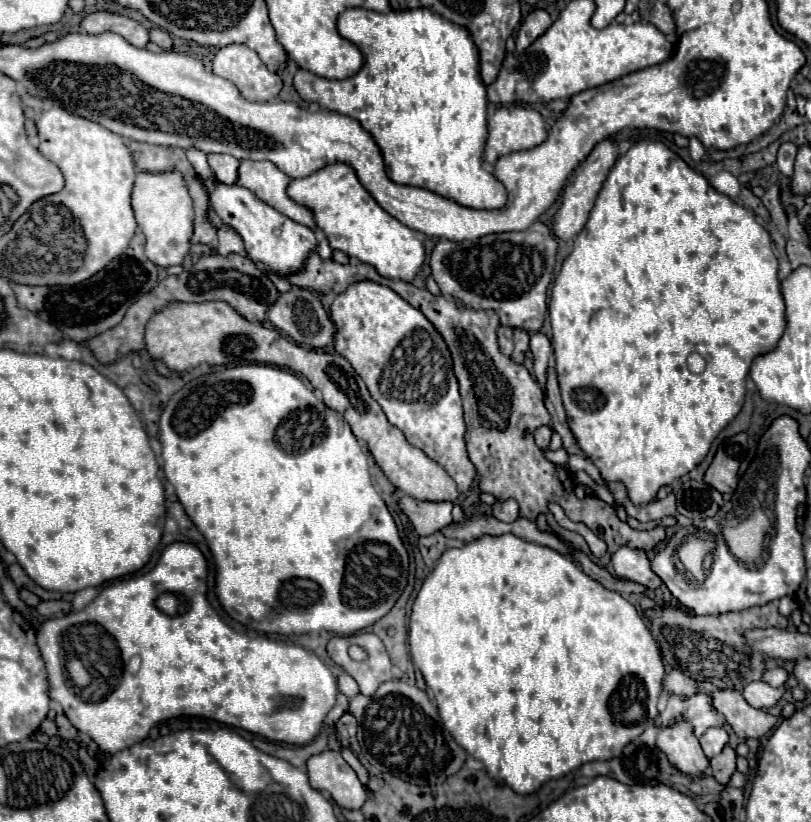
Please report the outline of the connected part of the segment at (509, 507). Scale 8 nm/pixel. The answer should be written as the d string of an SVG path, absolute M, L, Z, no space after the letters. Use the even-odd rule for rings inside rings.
M504 500L504 502L496 502L492 506L492 514L494 518L502 520L502 522L512 522L518 518L518 502L516 500Z

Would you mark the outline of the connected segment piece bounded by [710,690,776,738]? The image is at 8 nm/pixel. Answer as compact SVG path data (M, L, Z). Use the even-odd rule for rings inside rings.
M714 690L710 692L710 704L740 738L762 738L776 724L772 714L752 708L738 690Z

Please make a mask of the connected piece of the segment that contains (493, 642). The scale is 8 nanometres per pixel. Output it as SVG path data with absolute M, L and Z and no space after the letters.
M514 534L480 536L462 548L450 548L442 554L432 574L422 582L422 588L414 600L410 614L410 654L416 668L422 672L426 686L432 690L440 718L454 740L476 760L484 762L488 776L502 780L518 794L530 794L538 790L546 780L560 778L578 766L592 760L610 760L618 756L622 748L640 736L656 718L658 696L662 692L664 662L660 648L656 646L650 628L638 614L638 610L624 600L618 592L604 588L600 582L586 576L570 556L560 554L554 548L526 542Z

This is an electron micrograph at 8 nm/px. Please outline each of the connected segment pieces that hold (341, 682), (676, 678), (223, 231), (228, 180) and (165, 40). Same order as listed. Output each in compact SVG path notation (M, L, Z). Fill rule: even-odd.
M342 670L342 672L338 674L336 682L338 682L338 690L340 690L344 696L352 698L352 696L358 694L358 684L356 684L356 680L354 680L346 670Z
M670 670L670 672L666 674L664 688L666 688L670 694L682 696L682 698L688 698L688 696L692 696L692 694L702 692L700 684L698 684L696 680L692 680L690 676L682 674L680 670Z
M222 224L218 228L218 240L220 240L220 246L218 246L218 252L222 256L234 252L234 254L240 254L240 256L248 256L246 250L244 250L244 244L242 244L242 238L234 232L234 228Z
M208 154L208 164L214 170L218 182L224 182L224 184L234 184L236 182L236 168L238 168L240 162L234 156Z
M152 28L152 30L150 30L150 42L158 44L158 46L164 48L164 50L170 50L170 48L172 48L170 34L164 32L164 30L160 30L160 28Z

